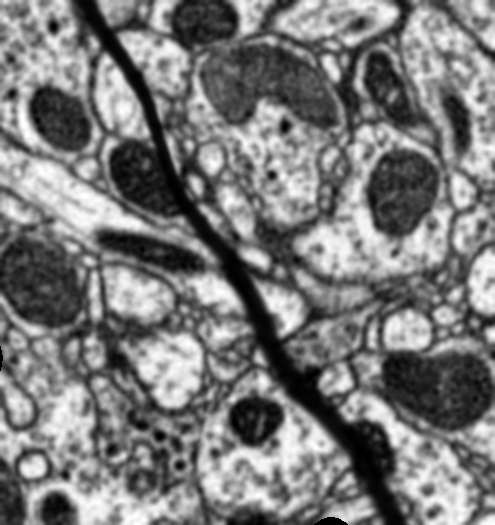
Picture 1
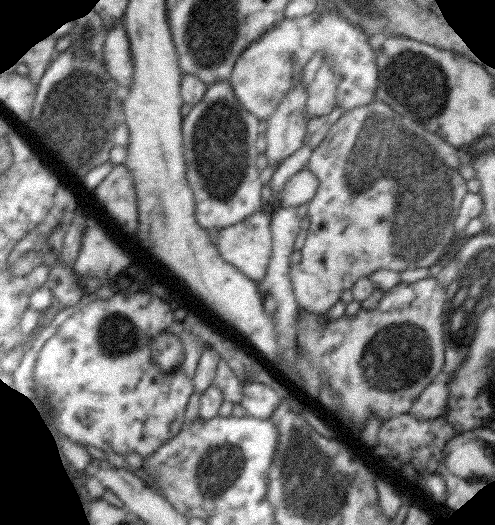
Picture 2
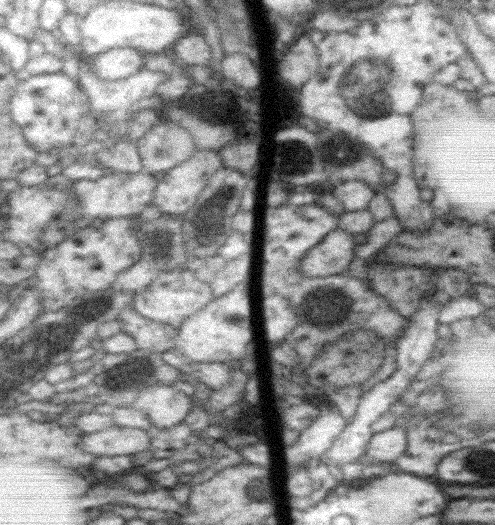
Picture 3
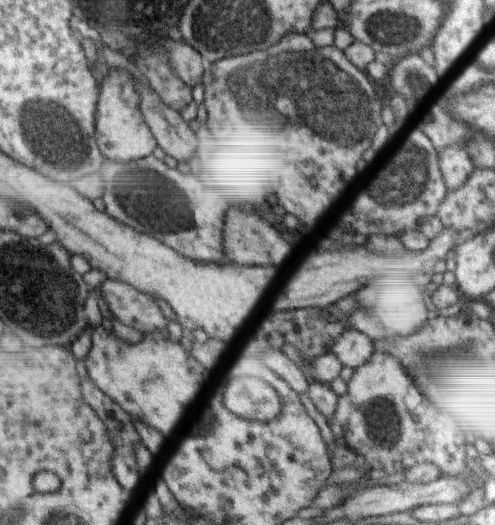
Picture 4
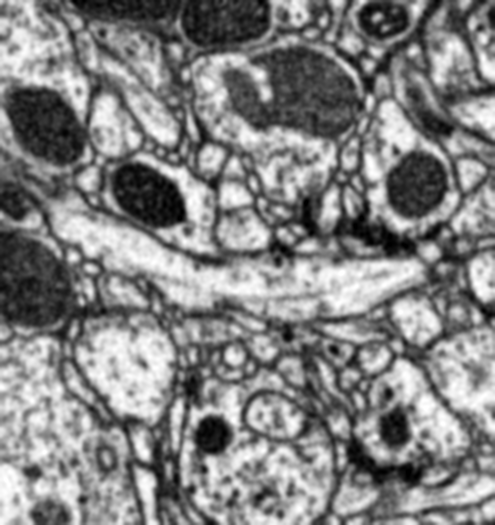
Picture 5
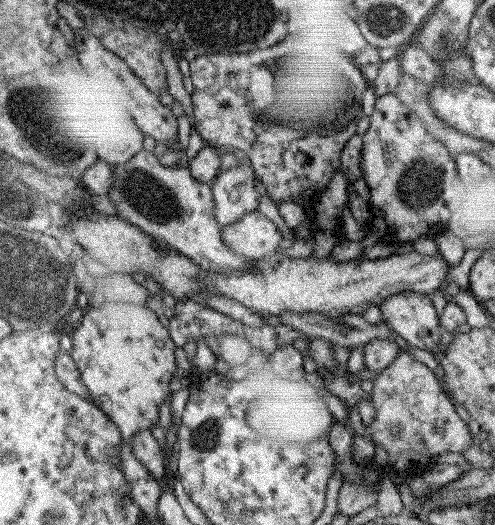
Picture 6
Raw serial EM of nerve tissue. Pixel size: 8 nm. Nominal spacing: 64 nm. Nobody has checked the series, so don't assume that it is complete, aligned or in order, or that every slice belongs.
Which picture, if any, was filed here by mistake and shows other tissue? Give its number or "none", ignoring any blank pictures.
3

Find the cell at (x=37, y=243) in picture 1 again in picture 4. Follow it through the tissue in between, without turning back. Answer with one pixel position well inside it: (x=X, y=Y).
(x=38, y=297)

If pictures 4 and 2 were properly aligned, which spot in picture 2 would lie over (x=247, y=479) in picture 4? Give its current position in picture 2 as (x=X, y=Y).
(x=98, y=402)

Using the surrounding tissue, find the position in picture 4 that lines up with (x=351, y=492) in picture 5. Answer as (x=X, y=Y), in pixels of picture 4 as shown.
(x=342, y=486)

